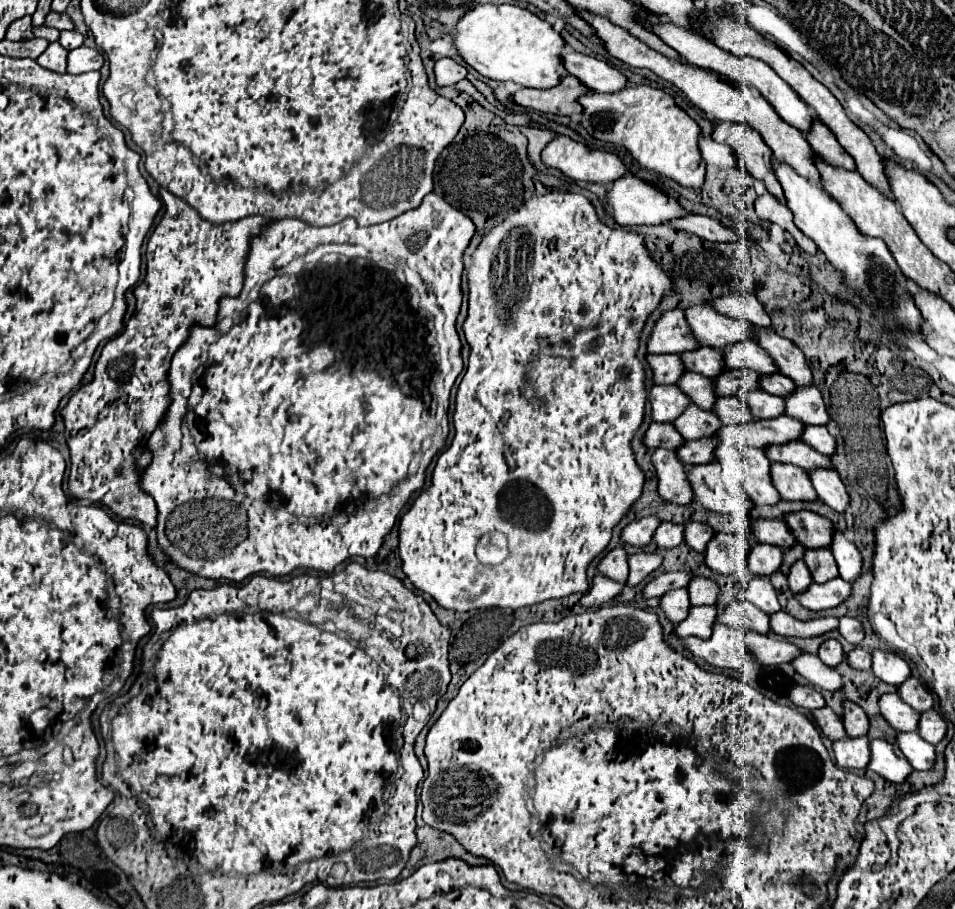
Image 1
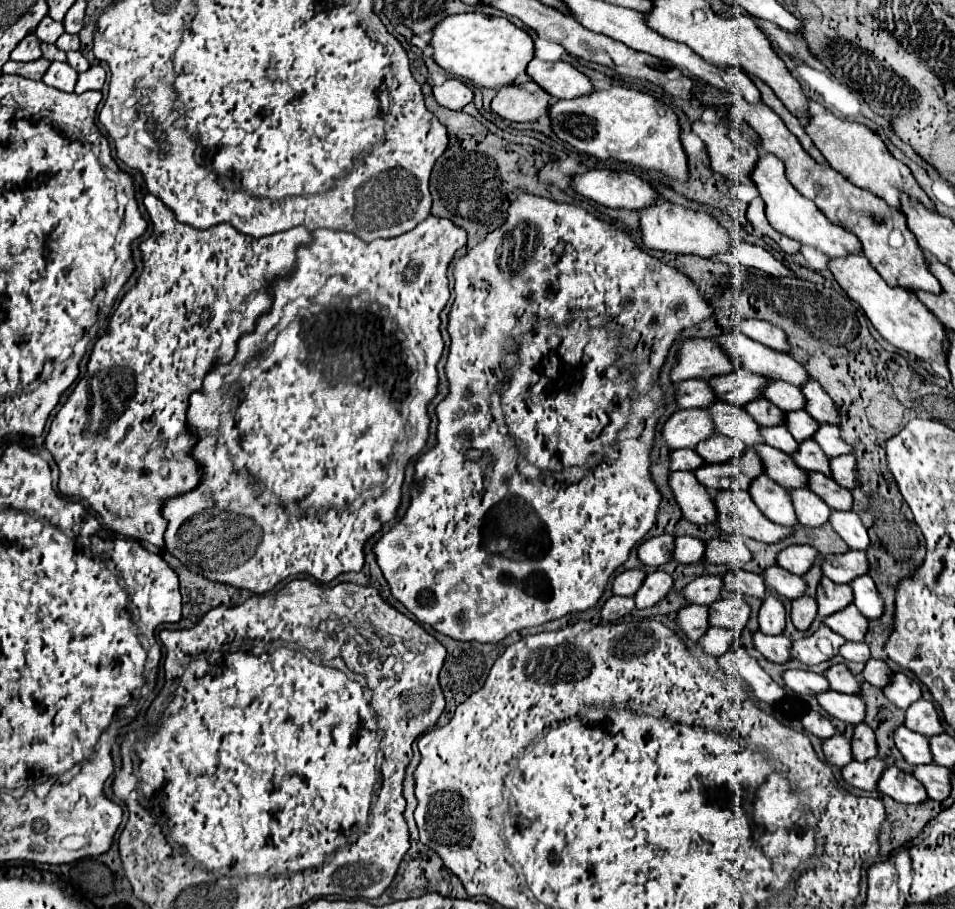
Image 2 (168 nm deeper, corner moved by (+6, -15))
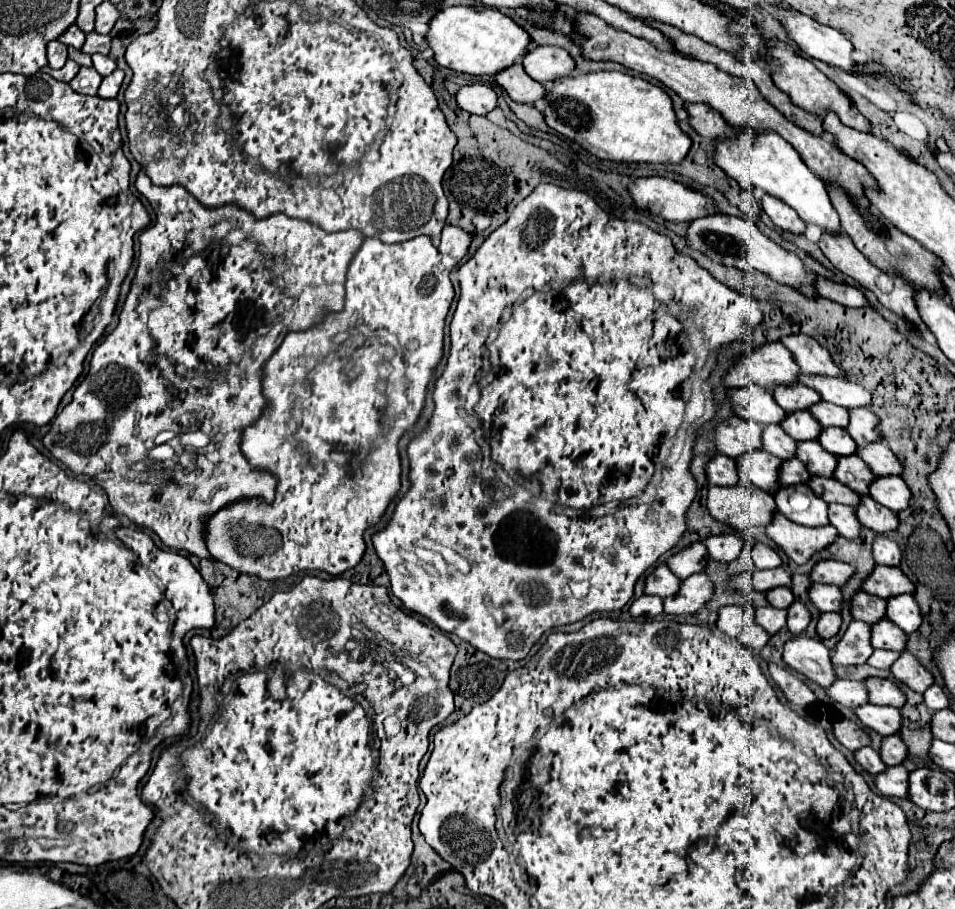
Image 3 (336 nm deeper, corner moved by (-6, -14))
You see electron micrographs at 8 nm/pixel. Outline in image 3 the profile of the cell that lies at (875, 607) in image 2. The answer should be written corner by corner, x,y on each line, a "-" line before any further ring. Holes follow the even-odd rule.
900,594
896,598
888,598
888,620
900,626
906,634
912,634
922,624
922,612
918,612
918,602
914,596

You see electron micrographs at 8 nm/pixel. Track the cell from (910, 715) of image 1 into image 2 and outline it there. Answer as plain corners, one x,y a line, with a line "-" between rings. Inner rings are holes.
902,725
902,727
896,727
894,731
894,743
910,765
932,763
932,753
928,747
928,739
924,735
918,735

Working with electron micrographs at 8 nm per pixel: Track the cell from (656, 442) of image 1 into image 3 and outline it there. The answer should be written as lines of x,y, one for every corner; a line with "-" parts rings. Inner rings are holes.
724,454
714,456
708,462
708,480
712,486
736,486
740,480
738,466
734,458
728,458

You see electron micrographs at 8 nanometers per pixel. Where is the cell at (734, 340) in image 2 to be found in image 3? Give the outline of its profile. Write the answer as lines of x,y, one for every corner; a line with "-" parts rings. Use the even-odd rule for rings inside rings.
800,374
800,382
804,386
812,386
826,402
842,406
846,410
870,406
872,394
854,382
846,382
842,378
824,378
824,376
806,376

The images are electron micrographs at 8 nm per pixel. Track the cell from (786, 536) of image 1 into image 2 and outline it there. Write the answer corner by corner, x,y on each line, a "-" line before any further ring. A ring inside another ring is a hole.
790,545
776,555
776,563
794,575
804,575
816,563
816,559
818,553
810,545

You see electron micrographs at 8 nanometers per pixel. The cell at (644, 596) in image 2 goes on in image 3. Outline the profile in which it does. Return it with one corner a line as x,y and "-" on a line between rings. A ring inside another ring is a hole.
692,574
690,578
682,580
680,592
664,598
664,612
666,614
696,614
700,612
716,594
716,586
710,576

